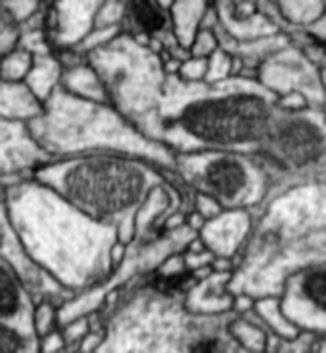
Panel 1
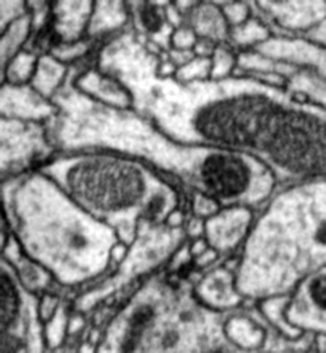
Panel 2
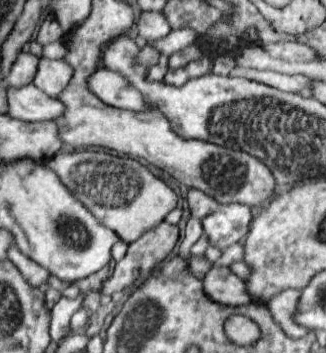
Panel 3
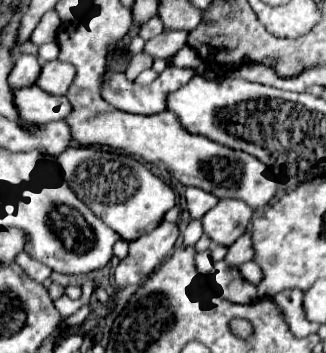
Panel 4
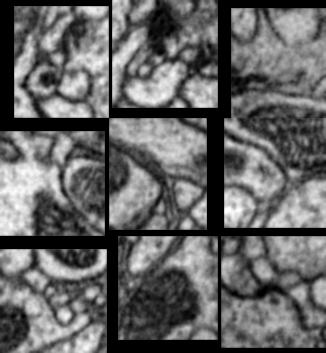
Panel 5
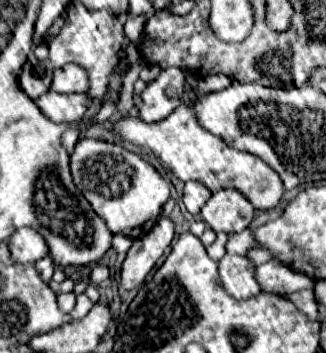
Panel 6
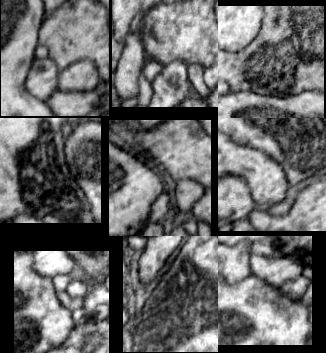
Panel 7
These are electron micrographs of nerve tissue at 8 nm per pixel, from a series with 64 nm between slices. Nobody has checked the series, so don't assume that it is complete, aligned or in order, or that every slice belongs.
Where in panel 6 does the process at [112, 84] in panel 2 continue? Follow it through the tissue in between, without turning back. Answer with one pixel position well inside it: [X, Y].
[158, 102]

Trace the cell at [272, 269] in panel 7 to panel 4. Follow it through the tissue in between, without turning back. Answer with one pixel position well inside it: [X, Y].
[250, 271]

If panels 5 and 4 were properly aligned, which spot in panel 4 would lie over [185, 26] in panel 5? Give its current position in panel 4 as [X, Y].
[182, 36]

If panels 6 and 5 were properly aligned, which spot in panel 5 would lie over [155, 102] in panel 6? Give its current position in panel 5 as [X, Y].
[158, 92]

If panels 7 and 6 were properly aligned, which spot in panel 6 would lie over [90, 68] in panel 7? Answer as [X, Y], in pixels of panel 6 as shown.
[89, 70]

